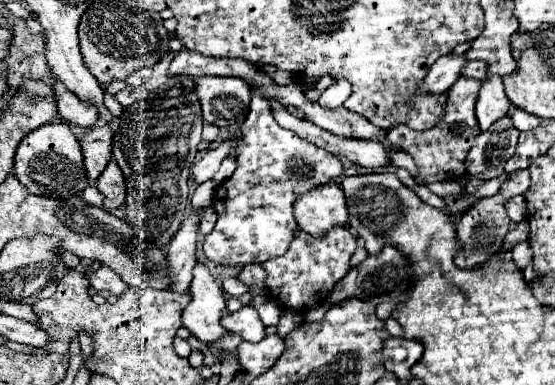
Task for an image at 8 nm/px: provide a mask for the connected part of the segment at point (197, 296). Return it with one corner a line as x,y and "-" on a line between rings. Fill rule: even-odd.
198,261
192,269
190,297
192,301
182,313
184,327
202,343
220,339
226,333
220,325
220,319
228,313
226,297
202,261

